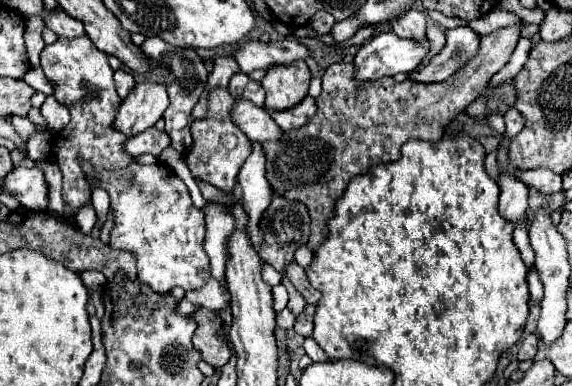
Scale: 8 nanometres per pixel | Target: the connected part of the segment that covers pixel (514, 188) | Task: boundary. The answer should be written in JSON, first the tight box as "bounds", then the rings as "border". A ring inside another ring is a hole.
{"bounds":[499,169,529,225],"border":[[[501,169],[501,179],[499,179],[499,213],[503,219],[507,219],[513,225],[527,223],[527,207],[529,207],[529,187],[517,179],[505,169]]]}

